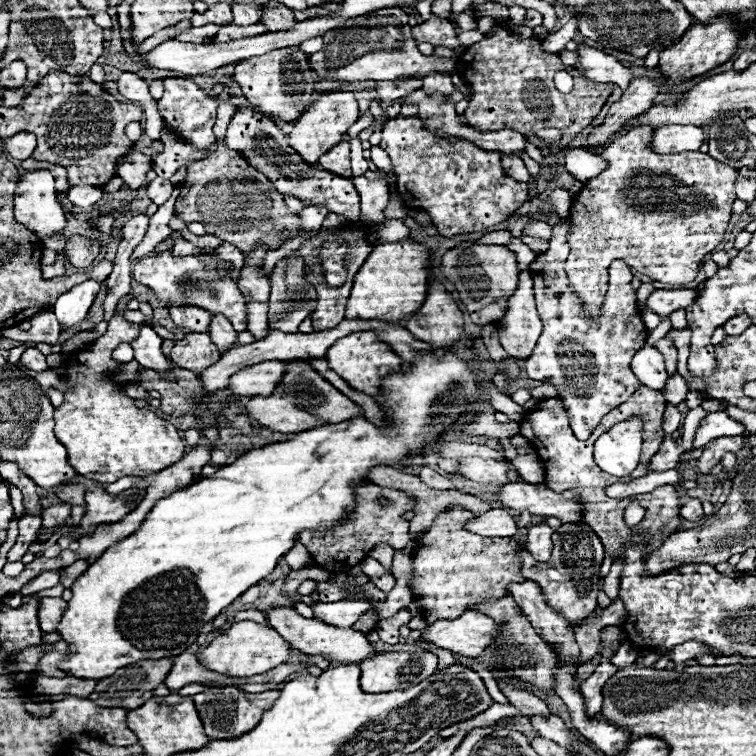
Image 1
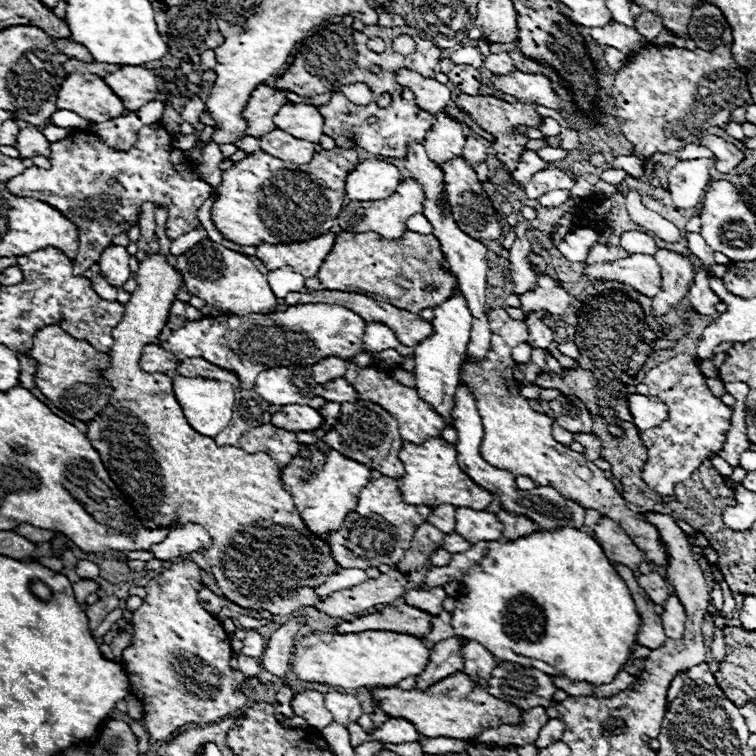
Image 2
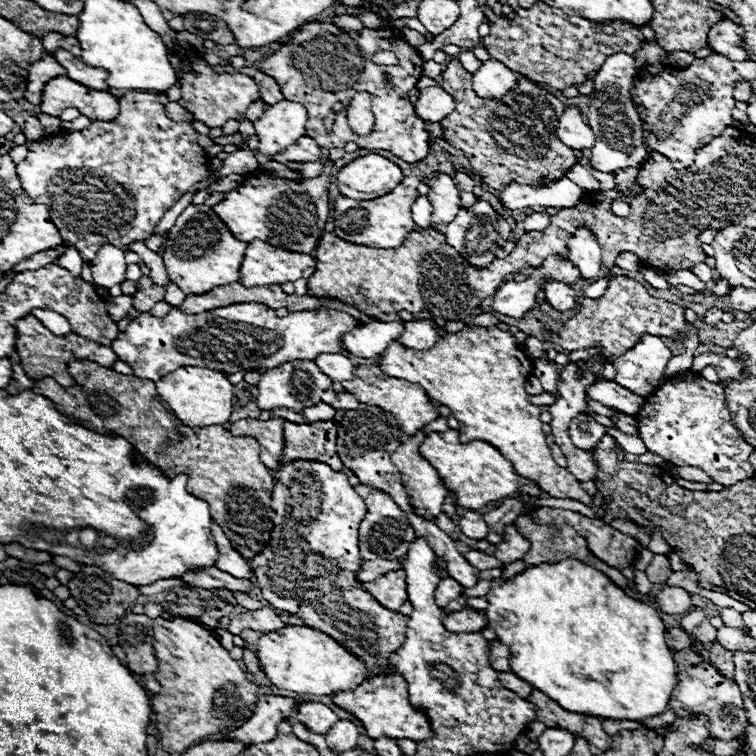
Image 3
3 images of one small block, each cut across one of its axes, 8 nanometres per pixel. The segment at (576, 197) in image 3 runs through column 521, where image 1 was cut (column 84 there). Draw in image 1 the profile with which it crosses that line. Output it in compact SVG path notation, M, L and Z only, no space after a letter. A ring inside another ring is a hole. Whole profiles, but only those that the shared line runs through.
M88 184L70 186L70 190L68 190L68 200L70 200L74 206L78 206L78 208L90 208L90 206L94 206L102 196L104 196L102 188L98 188L98 186L88 186Z

